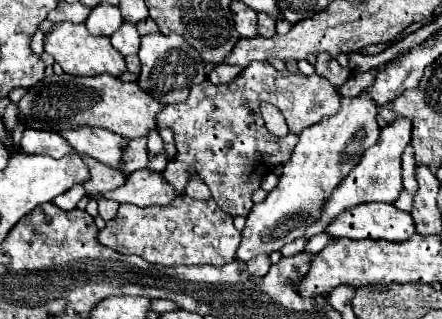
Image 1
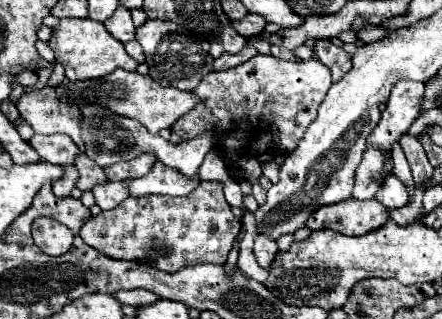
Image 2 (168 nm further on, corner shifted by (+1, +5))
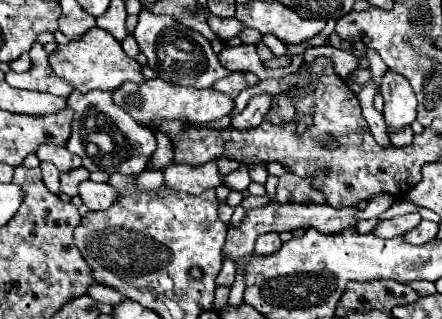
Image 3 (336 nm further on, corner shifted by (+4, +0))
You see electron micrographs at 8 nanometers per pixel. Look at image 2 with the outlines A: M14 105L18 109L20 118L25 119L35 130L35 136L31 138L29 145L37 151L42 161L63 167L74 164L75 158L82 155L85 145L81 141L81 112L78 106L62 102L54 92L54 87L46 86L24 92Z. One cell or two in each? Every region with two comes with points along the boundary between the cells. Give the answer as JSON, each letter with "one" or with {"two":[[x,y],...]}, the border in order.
{"A":{"two":[[35,134],[66,134],[82,152]]}}

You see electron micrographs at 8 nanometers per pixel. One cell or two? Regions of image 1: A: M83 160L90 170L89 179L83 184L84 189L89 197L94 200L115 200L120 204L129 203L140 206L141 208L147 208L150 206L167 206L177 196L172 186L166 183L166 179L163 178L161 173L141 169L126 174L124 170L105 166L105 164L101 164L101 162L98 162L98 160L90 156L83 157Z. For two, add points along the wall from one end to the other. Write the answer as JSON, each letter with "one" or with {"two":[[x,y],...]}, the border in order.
{"A":{"two":[[127,174],[125,181],[119,187],[101,194],[89,195]]}}

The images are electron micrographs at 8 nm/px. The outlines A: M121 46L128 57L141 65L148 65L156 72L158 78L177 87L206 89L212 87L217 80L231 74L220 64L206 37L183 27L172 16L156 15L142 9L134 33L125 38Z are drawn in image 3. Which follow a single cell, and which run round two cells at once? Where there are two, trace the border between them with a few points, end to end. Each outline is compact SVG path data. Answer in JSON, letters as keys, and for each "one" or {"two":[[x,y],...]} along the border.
{"A":{"two":[[132,35],[139,49],[146,63]]}}

